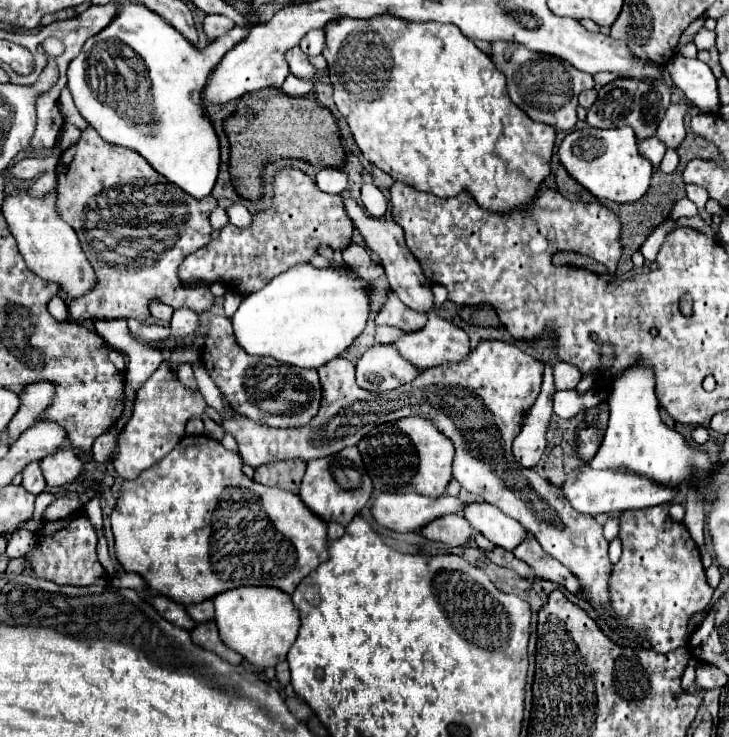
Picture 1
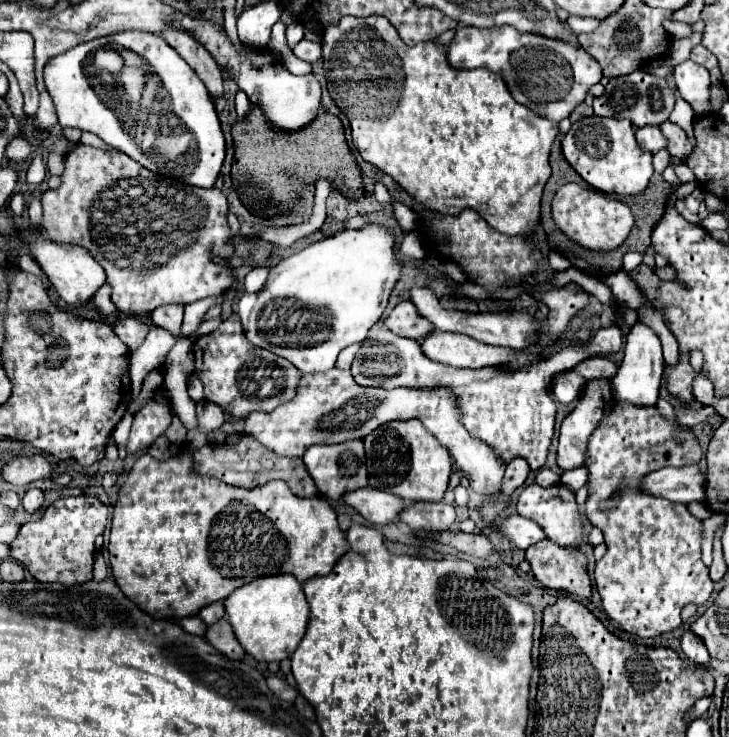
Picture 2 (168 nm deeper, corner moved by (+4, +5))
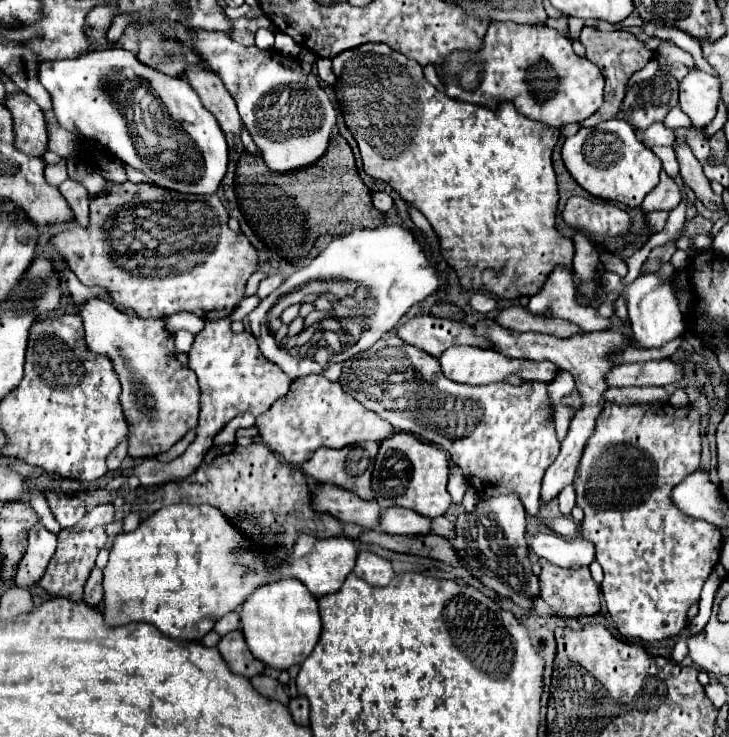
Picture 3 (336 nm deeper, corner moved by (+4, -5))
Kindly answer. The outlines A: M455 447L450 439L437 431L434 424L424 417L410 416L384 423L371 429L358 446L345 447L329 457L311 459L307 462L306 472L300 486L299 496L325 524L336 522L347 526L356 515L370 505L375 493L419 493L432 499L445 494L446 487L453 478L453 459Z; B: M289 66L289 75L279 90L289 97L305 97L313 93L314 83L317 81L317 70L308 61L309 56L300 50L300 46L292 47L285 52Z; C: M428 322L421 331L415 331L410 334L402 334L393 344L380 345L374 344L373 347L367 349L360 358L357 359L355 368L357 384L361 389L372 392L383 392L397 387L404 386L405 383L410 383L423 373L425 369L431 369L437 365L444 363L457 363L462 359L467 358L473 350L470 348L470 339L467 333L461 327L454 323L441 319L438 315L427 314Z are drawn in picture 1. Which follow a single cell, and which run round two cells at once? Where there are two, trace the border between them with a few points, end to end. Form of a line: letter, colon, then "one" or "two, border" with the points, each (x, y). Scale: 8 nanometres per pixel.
A: two, border (357, 446), (364, 469), (372, 483), (374, 493)
B: two, border (289, 72), (299, 78), (308, 78), (313, 83)
C: two, border (392, 345), (407, 359), (422, 372)

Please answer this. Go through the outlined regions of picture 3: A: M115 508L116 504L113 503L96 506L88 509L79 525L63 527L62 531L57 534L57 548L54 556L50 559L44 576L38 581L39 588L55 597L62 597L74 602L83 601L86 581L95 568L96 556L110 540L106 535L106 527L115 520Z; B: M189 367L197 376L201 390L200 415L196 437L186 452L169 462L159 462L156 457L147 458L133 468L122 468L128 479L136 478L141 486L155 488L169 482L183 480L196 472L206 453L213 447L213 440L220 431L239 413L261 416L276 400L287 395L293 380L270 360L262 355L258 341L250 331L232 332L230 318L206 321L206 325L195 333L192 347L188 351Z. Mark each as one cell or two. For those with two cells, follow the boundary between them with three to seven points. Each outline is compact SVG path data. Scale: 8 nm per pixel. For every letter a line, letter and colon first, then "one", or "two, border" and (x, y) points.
A: one
B: one

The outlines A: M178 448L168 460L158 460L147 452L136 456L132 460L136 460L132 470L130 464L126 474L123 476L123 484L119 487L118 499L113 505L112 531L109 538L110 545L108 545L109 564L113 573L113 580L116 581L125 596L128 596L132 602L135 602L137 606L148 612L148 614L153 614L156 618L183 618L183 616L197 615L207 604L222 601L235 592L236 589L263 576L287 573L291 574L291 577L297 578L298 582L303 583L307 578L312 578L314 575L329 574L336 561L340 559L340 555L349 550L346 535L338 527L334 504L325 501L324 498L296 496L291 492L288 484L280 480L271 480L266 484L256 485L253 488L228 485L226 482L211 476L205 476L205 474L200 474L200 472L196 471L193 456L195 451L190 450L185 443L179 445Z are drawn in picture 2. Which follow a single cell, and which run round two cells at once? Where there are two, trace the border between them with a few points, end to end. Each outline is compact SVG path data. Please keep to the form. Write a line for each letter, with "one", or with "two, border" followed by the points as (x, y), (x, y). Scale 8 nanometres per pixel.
A: one

